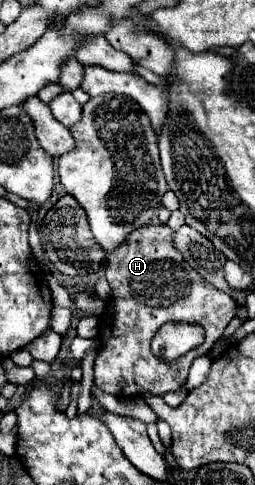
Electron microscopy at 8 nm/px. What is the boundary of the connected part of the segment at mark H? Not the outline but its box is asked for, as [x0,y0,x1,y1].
[93,224,237,396]

